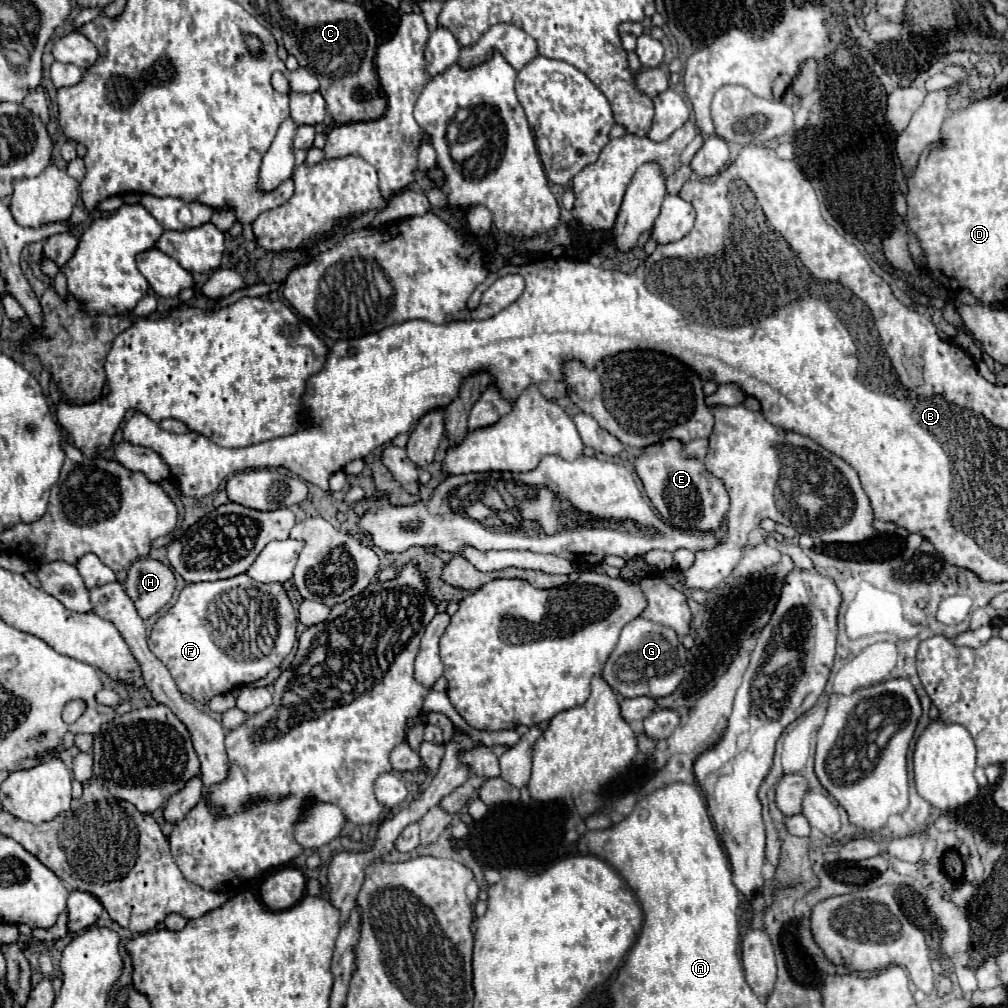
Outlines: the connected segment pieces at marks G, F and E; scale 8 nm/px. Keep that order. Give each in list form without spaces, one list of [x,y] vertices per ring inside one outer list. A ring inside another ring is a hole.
[[[636,618],[622,628],[618,646],[610,654],[602,670],[602,678],[610,684],[614,692],[620,692],[624,698],[636,696],[662,698],[672,694],[682,682],[684,664],[686,664],[686,650],[680,644],[674,630],[644,618]]]
[[[244,574],[228,580],[188,584],[180,592],[174,606],[162,612],[154,622],[148,636],[148,646],[170,670],[178,690],[206,704],[212,696],[226,694],[242,684],[256,682],[264,678],[272,668],[280,666],[294,646],[296,624],[296,610],[292,608],[282,584],[262,584]]]
[[[664,440],[660,444],[648,446],[642,456],[636,458],[636,472],[654,508],[674,528],[716,532],[722,526],[724,516],[730,508],[724,484],[714,478],[700,460],[686,458],[678,440]]]

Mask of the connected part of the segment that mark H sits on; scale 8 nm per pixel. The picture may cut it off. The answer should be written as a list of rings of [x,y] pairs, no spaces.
[[[140,558],[136,560],[126,576],[124,590],[132,598],[136,612],[142,620],[148,620],[160,608],[164,608],[176,588],[176,576],[170,566],[152,560]]]

